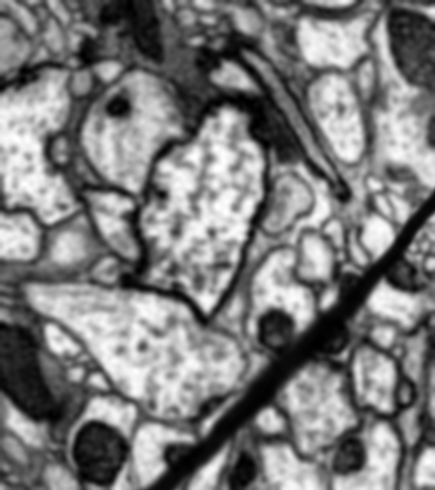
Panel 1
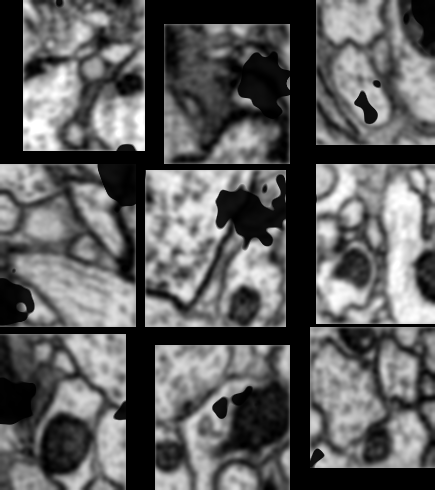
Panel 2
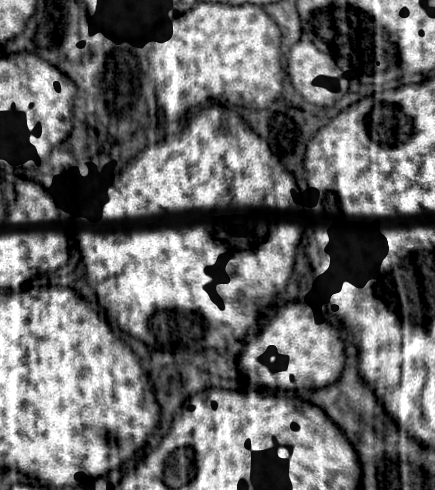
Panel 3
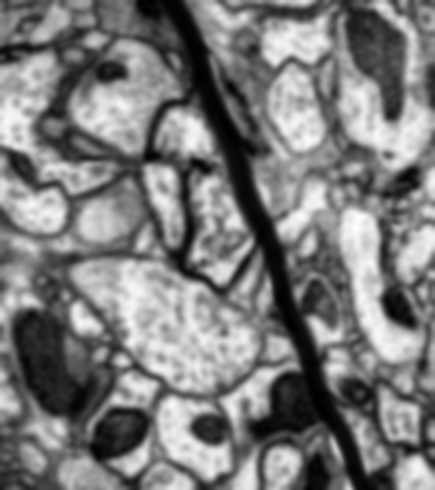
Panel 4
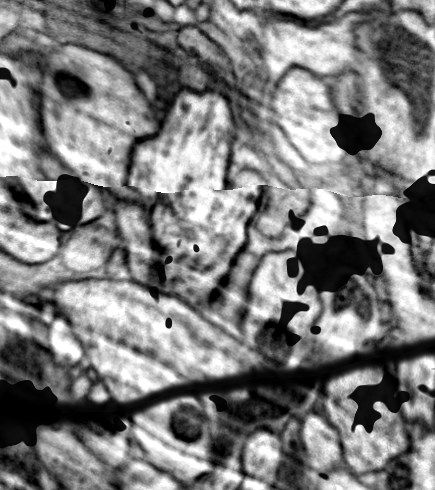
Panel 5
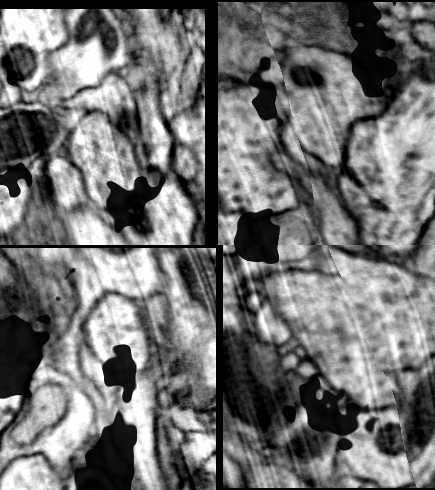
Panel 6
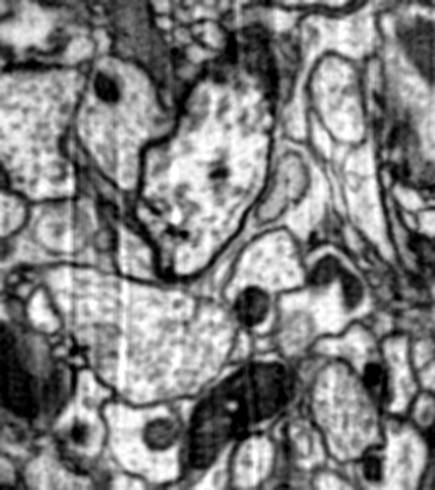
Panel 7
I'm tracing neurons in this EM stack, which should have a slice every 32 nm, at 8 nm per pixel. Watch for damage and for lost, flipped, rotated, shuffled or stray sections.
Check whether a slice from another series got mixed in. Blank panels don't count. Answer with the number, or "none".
3

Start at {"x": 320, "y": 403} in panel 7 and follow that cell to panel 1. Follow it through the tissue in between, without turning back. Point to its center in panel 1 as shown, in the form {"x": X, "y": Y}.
{"x": 316, "y": 399}

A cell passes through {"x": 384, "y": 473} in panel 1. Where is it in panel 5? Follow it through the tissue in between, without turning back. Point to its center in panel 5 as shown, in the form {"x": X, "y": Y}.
{"x": 416, "y": 488}

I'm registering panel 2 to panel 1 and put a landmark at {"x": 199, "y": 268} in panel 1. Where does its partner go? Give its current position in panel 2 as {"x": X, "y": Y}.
{"x": 181, "y": 267}

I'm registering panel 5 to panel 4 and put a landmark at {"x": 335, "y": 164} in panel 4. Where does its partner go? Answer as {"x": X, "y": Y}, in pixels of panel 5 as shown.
{"x": 358, "y": 182}

